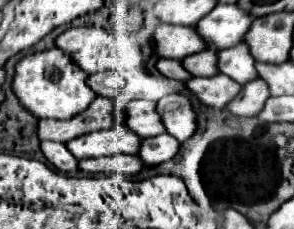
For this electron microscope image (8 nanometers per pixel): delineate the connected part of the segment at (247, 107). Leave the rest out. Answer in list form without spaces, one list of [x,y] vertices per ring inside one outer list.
[[[256,78],[244,86],[244,94],[232,100],[232,104],[228,104],[226,110],[230,110],[236,116],[258,116],[268,98],[270,98],[268,84],[262,78]]]

